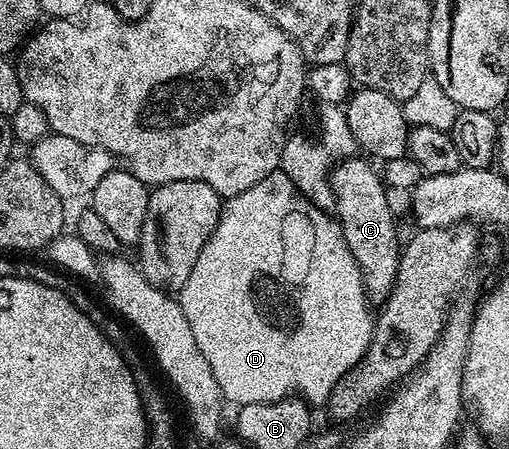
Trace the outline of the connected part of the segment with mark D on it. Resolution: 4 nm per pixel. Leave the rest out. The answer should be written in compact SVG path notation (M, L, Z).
M281 171L265 175L255 186L249 187L249 191L241 191L241 195L226 198L219 214L219 222L213 231L213 235L201 247L201 255L197 263L193 263L193 271L189 279L178 290L177 300L185 311L185 319L189 319L189 327L193 327L193 339L197 339L197 347L205 359L209 359L209 367L213 367L213 379L217 379L217 387L221 387L224 398L231 401L235 407L245 405L272 405L274 401L286 401L292 395L302 395L312 406L326 406L331 399L331 392L337 387L337 383L350 371L355 364L365 356L367 348L371 345L371 337L375 334L376 314L371 314L372 302L367 295L367 289L363 285L363 271L360 269L357 259L353 257L353 251L349 249L349 243L345 241L342 227L338 220L330 212L321 210Z

